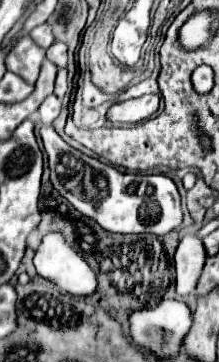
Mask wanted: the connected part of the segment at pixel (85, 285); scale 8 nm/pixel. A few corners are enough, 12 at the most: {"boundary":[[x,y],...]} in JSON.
{"boundary":[[59,232],[41,240],[39,276],[73,296],[99,288],[93,268]]}

